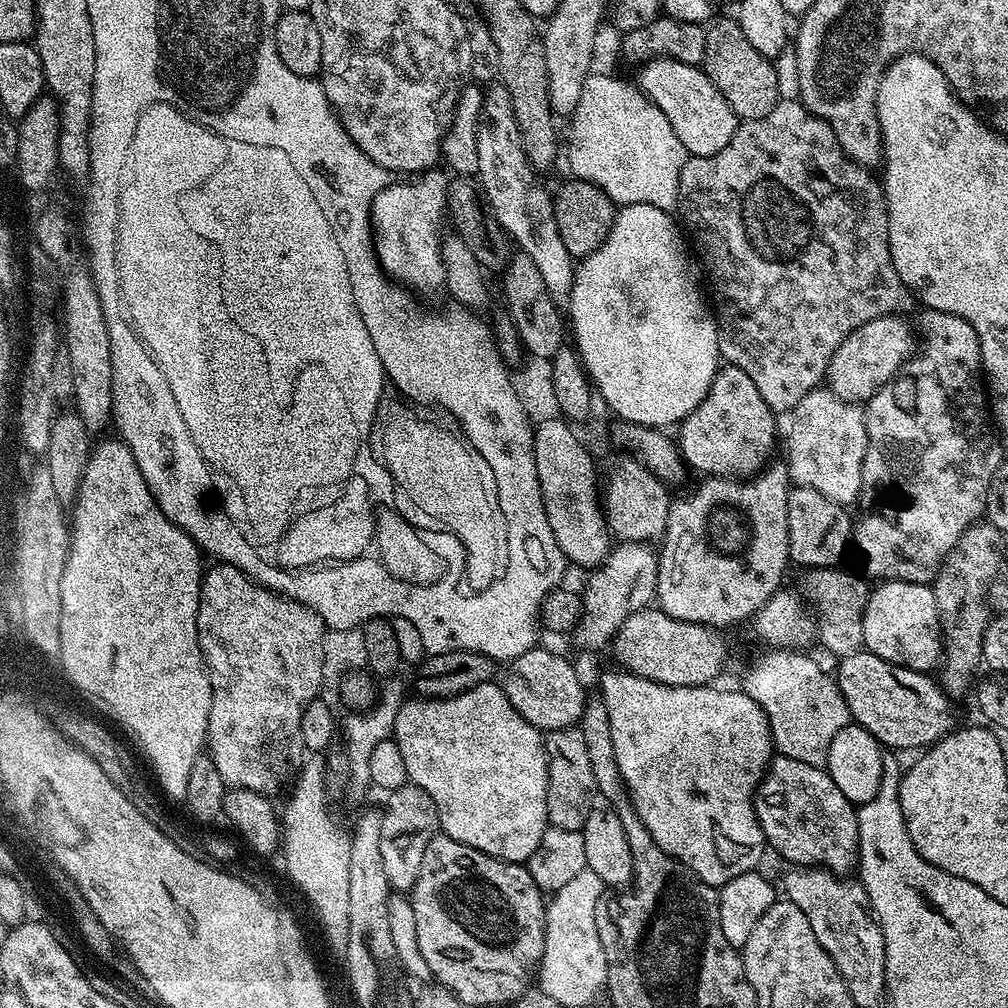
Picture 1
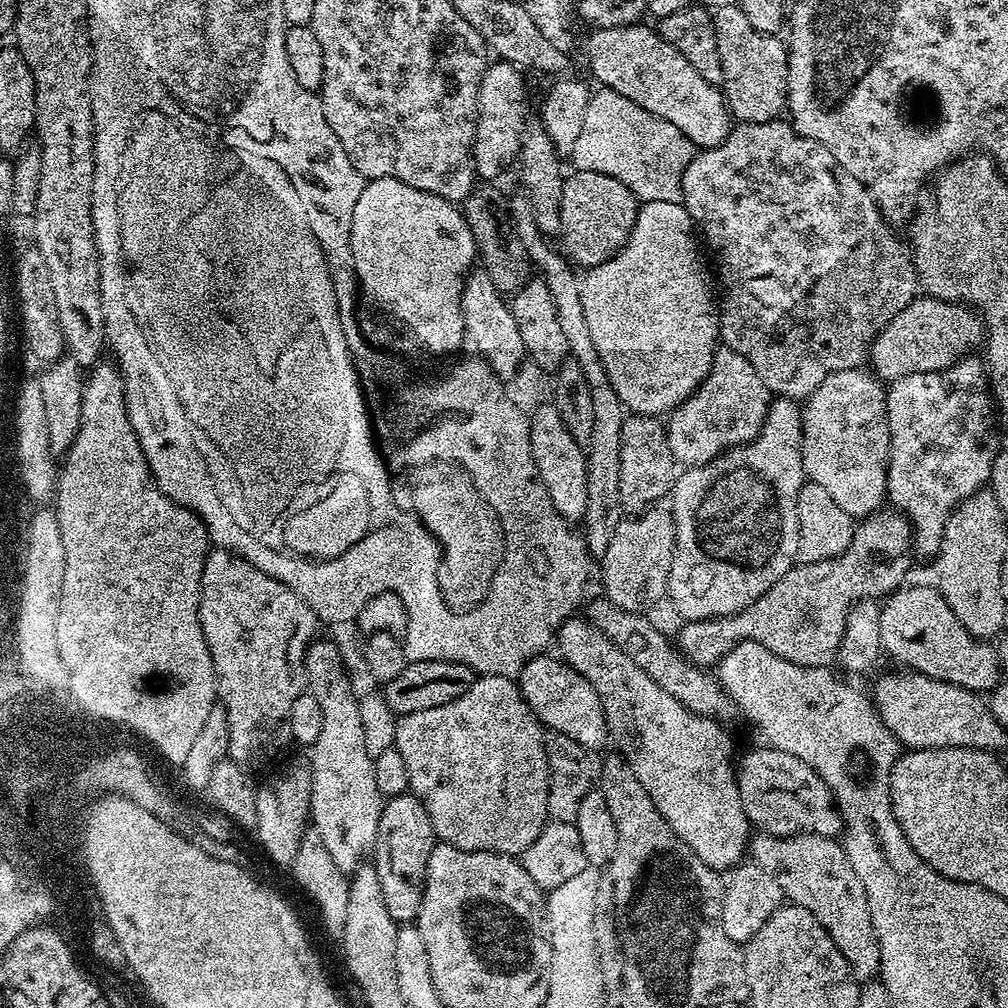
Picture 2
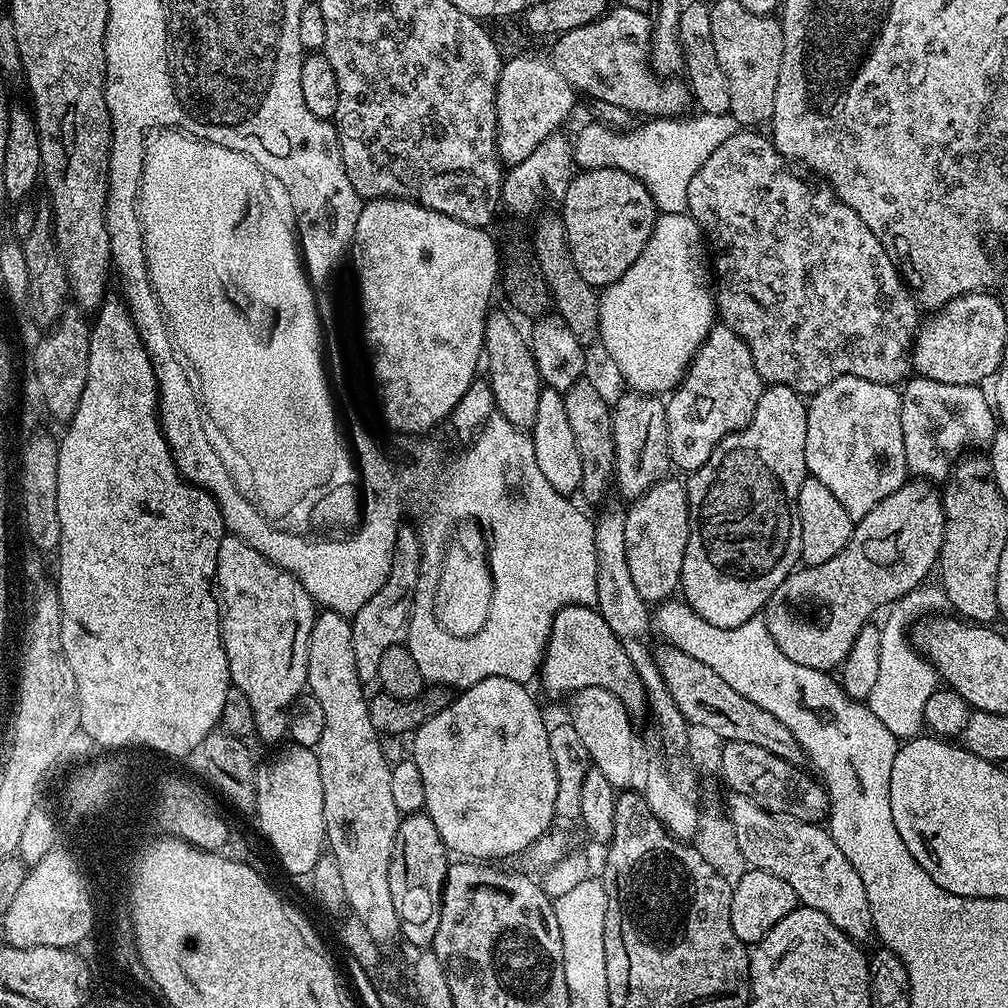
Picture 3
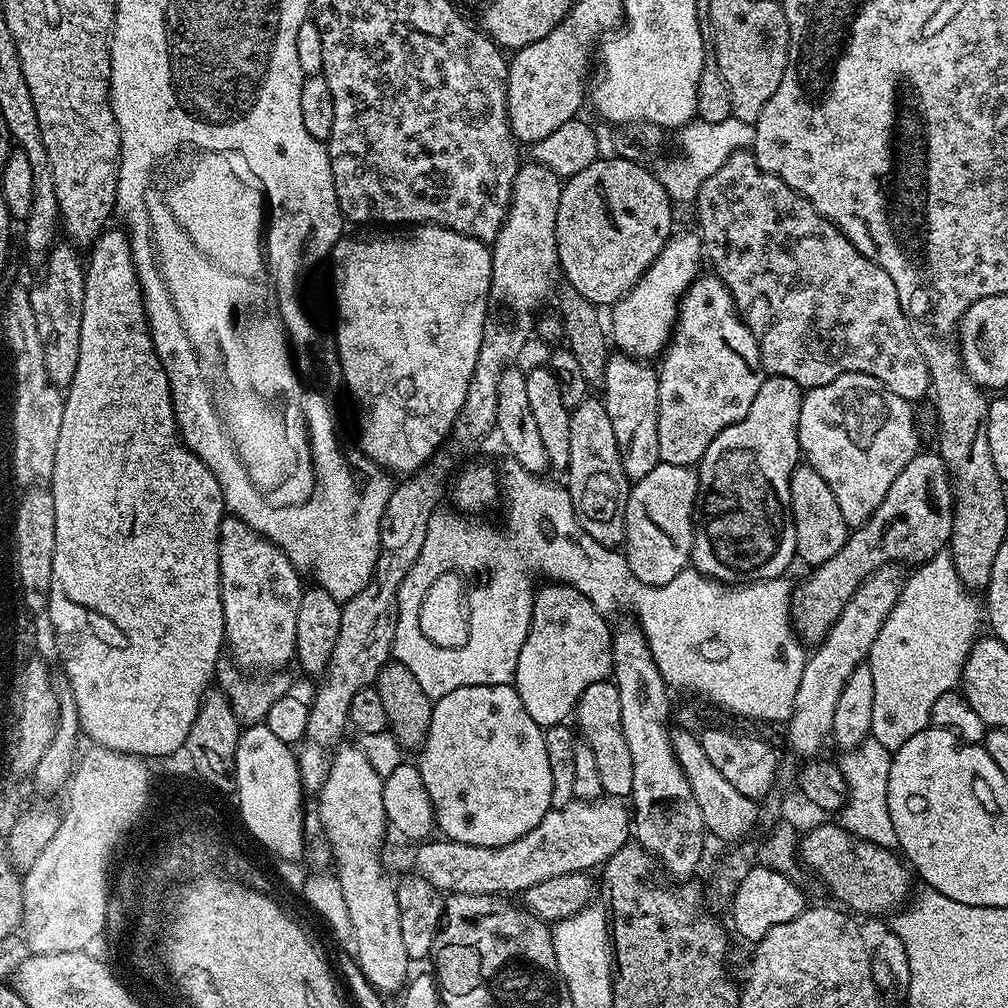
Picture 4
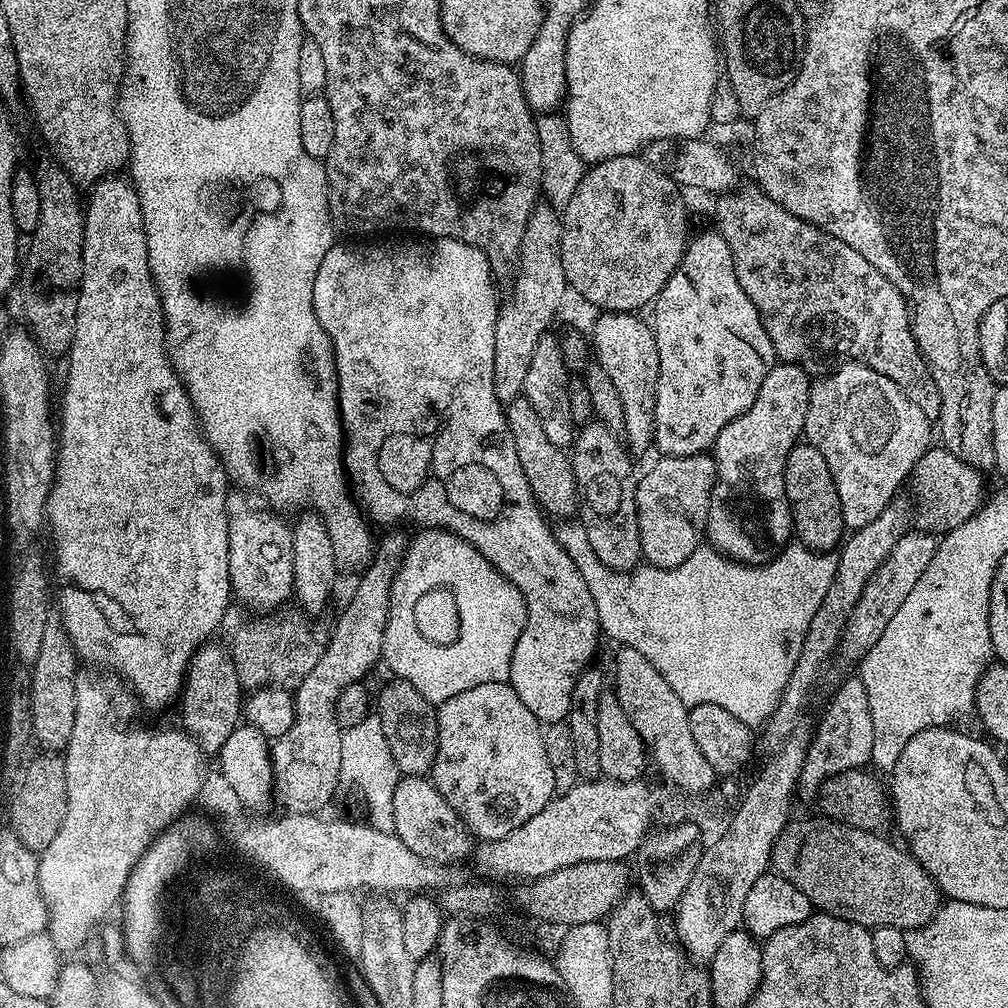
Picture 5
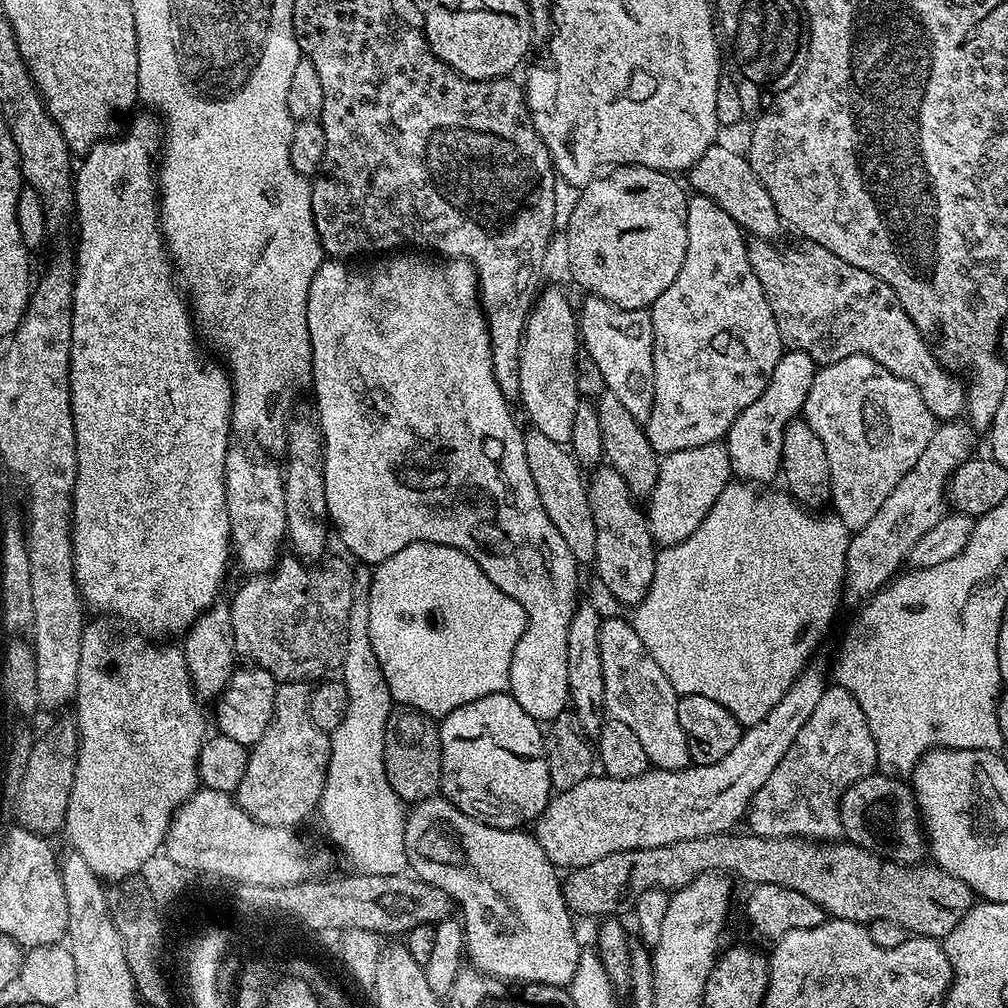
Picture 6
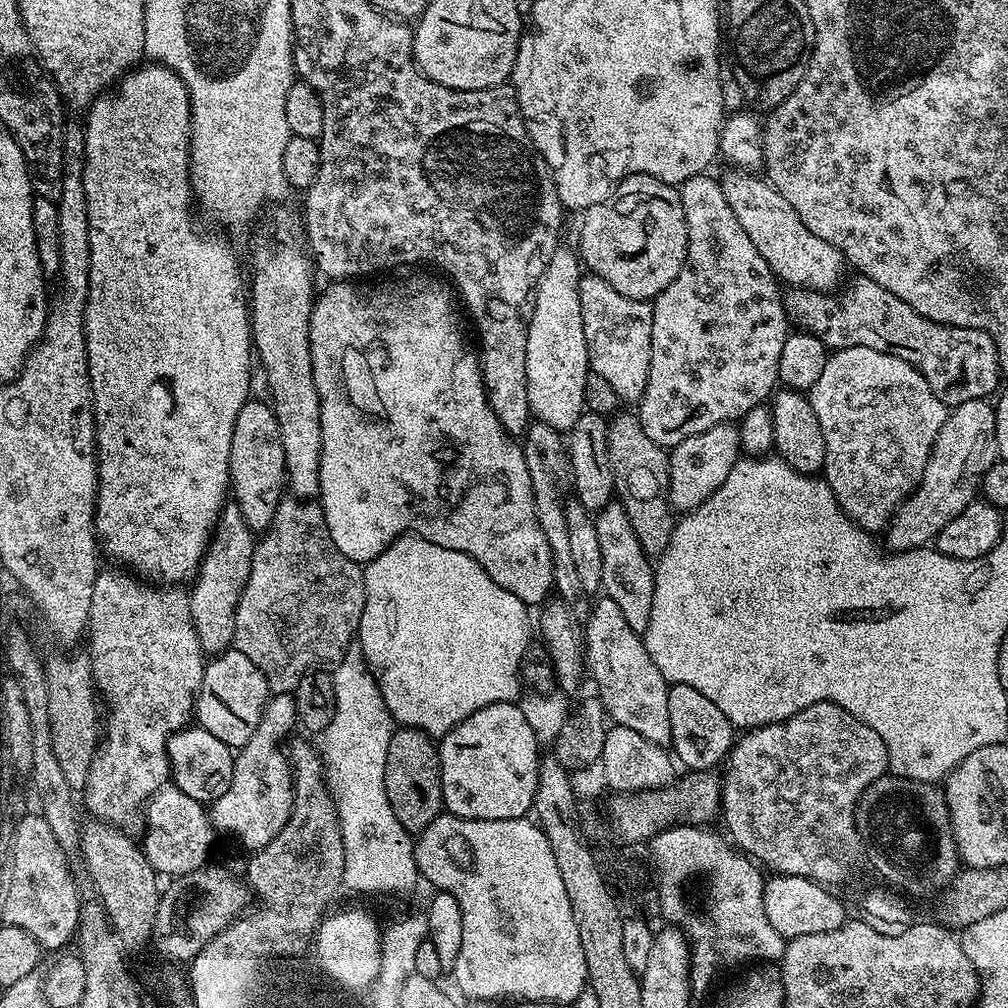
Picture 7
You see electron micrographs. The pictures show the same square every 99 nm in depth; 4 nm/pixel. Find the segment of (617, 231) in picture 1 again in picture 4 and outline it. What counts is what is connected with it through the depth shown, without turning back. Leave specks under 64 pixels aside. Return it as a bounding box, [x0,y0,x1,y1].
[610,231,702,358]

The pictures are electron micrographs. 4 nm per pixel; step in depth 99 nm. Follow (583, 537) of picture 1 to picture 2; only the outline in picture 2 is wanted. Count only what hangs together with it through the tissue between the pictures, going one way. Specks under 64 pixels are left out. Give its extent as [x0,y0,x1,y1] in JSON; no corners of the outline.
[530,403,588,522]

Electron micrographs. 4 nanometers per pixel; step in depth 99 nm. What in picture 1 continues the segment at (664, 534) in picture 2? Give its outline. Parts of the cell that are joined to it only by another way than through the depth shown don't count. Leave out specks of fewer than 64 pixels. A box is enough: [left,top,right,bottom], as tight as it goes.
[570,542,658,652]

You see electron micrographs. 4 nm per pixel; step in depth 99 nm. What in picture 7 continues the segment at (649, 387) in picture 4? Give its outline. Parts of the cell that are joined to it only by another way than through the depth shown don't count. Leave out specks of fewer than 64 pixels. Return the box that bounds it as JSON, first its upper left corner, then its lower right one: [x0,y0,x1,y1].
[580,274,651,401]

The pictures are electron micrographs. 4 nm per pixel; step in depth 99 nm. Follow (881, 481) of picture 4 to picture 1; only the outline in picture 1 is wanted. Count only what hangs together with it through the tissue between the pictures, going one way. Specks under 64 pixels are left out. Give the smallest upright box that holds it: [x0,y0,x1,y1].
[788,386,868,506]

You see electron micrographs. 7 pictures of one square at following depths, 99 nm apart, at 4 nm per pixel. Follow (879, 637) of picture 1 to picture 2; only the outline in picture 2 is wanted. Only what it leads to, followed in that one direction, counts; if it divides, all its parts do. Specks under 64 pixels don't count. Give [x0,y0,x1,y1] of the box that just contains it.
[878,586,1002,693]

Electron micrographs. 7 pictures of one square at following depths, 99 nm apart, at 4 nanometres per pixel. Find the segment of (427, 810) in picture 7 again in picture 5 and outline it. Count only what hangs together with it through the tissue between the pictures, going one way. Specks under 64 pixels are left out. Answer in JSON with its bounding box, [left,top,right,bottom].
[374,678,438,776]

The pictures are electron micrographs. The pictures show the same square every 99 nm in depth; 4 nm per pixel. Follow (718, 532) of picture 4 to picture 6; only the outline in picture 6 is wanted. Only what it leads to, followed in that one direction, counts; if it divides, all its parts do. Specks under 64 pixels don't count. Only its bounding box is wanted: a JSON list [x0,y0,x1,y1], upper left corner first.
[726,350,817,486]

